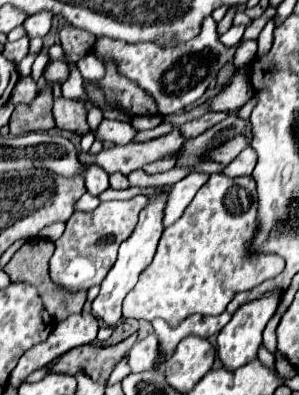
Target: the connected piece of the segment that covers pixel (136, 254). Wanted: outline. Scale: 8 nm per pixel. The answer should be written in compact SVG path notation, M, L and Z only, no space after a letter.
M109 187L98 197L101 202L115 199L127 200L135 197L137 193L145 193L145 195L151 197L151 203L149 203L149 205L141 211L141 215L139 215L139 223L135 225L133 233L121 243L121 247L119 247L119 257L117 257L113 269L107 273L105 281L101 283L101 291L99 291L97 299L93 301L93 315L95 315L101 323L105 323L105 325L109 325L109 327L115 327L115 325L121 321L121 303L123 303L123 299L127 297L127 293L135 287L139 273L151 263L151 259L153 259L153 255L155 255L157 241L159 241L159 237L161 237L161 233L163 233L161 219L163 219L165 193L161 193L161 195L155 197L157 191L159 191L159 189L135 189L135 187L127 187L127 189L123 190L114 190Z

